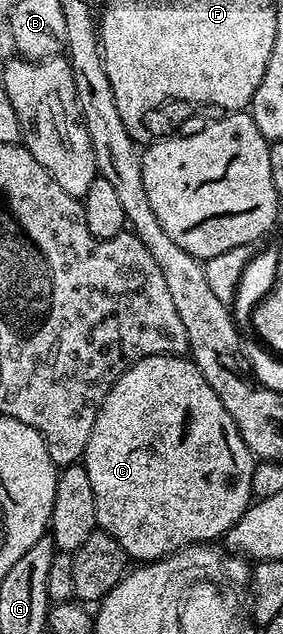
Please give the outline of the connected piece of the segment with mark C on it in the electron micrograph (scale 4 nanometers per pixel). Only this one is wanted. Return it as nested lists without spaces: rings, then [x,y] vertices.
[[[186,355],[141,358],[141,362],[129,366],[129,370],[125,370],[125,374],[121,374],[121,378],[117,378],[117,382],[109,390],[105,402],[101,402],[97,422],[93,422],[93,434],[89,434],[89,446],[85,446],[81,463],[83,469],[89,474],[89,482],[93,485],[93,498],[97,506],[96,525],[113,538],[117,538],[119,545],[135,562],[161,560],[192,544],[218,541],[218,536],[219,539],[226,537],[228,530],[239,521],[241,514],[245,514],[245,510],[253,503],[251,487],[257,457],[253,455],[245,438],[239,433],[237,422],[233,422],[229,410],[225,410],[225,406],[221,406],[221,398],[217,398],[217,394],[213,394],[213,386],[209,386],[209,382],[205,382],[205,374],[201,374],[195,361]]]

